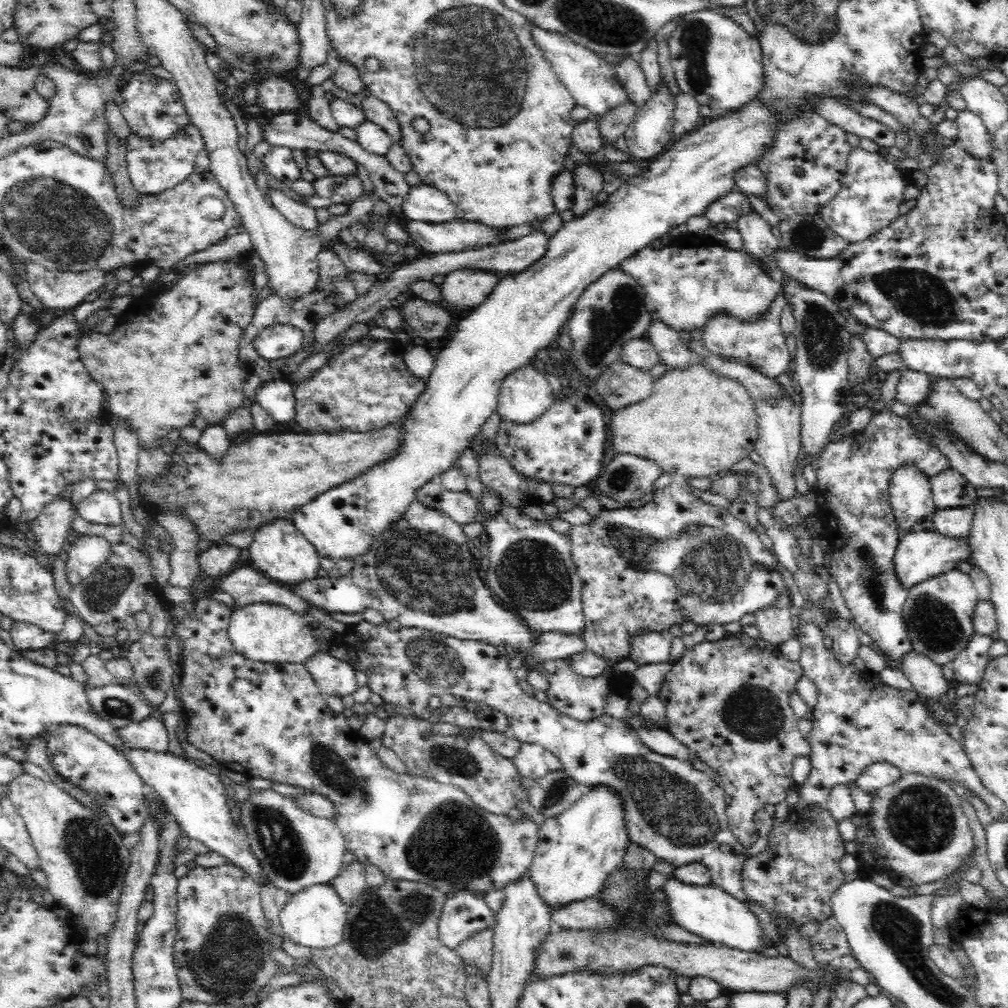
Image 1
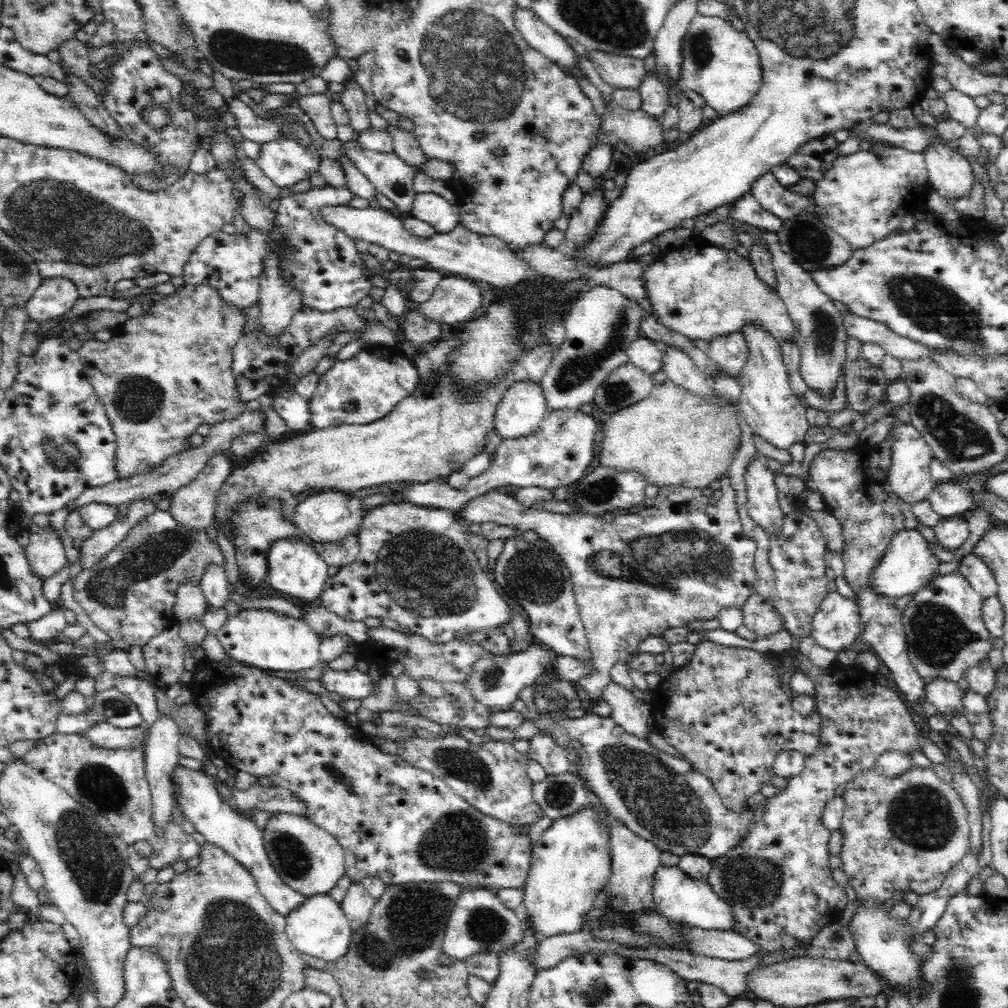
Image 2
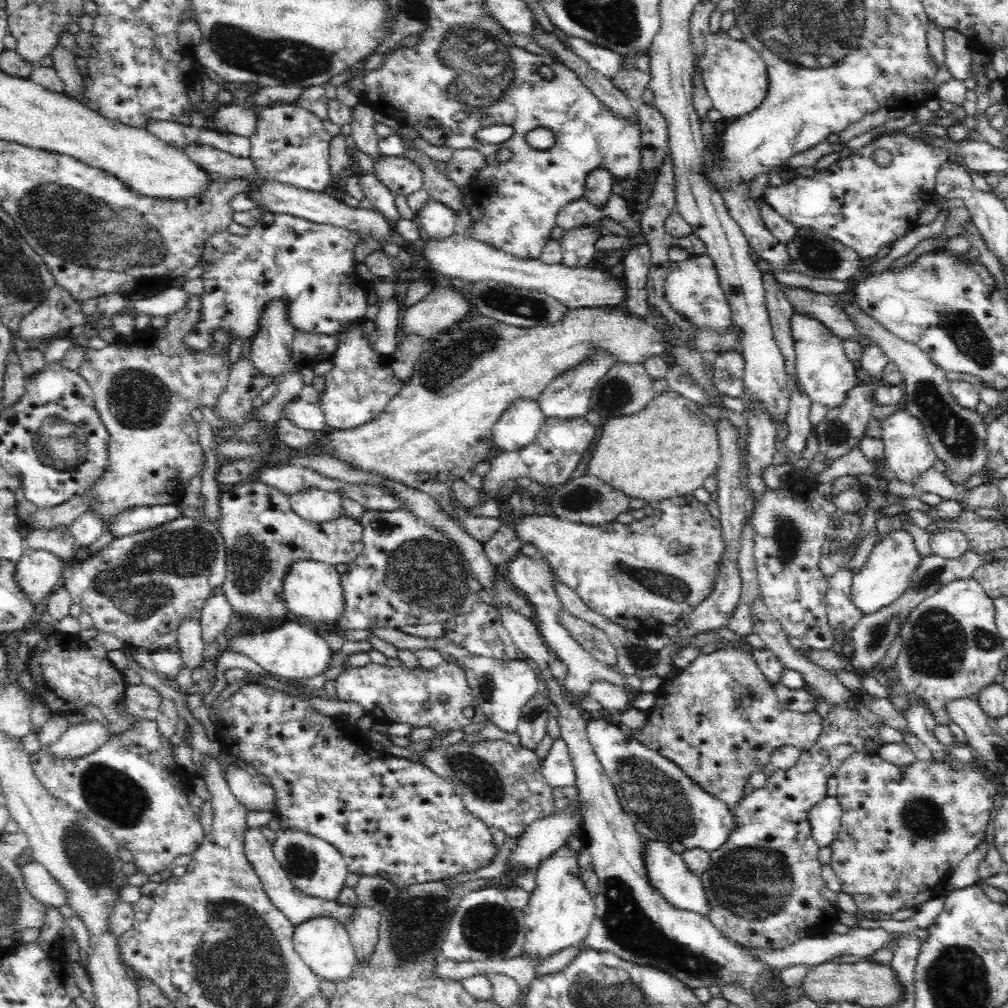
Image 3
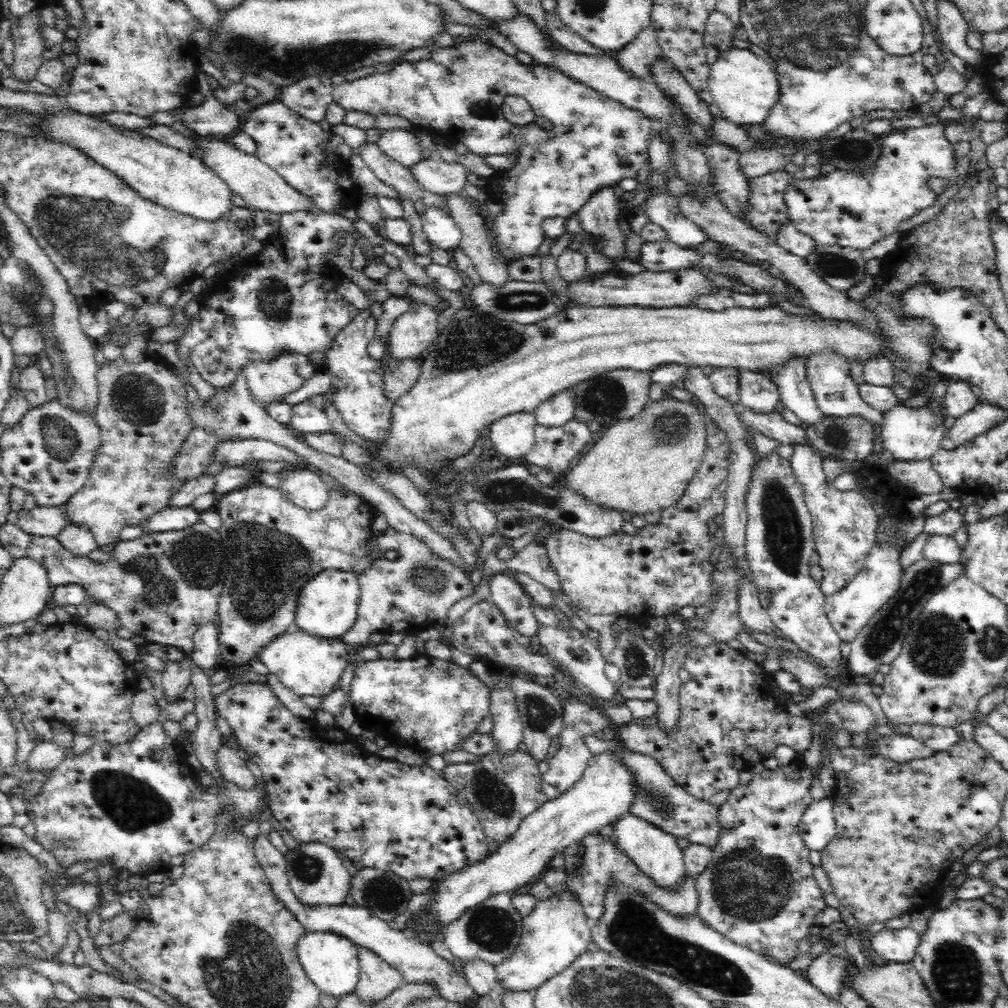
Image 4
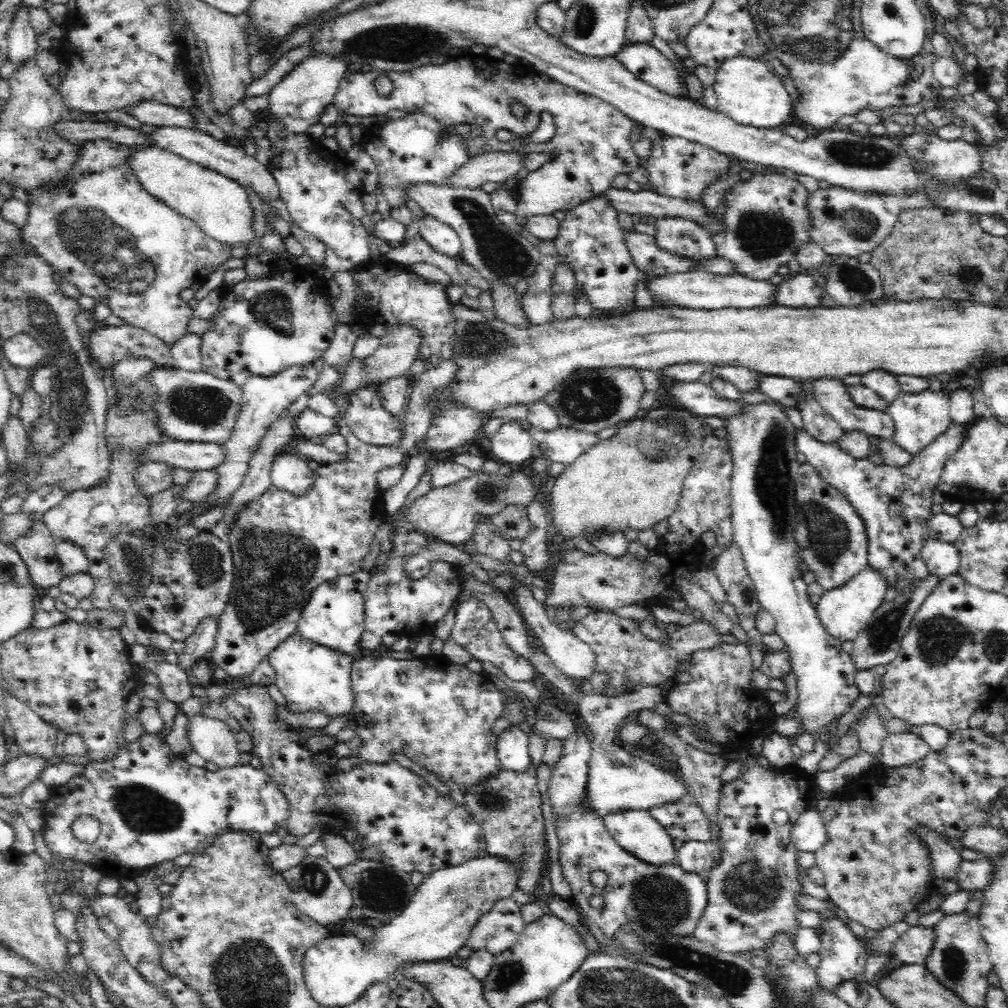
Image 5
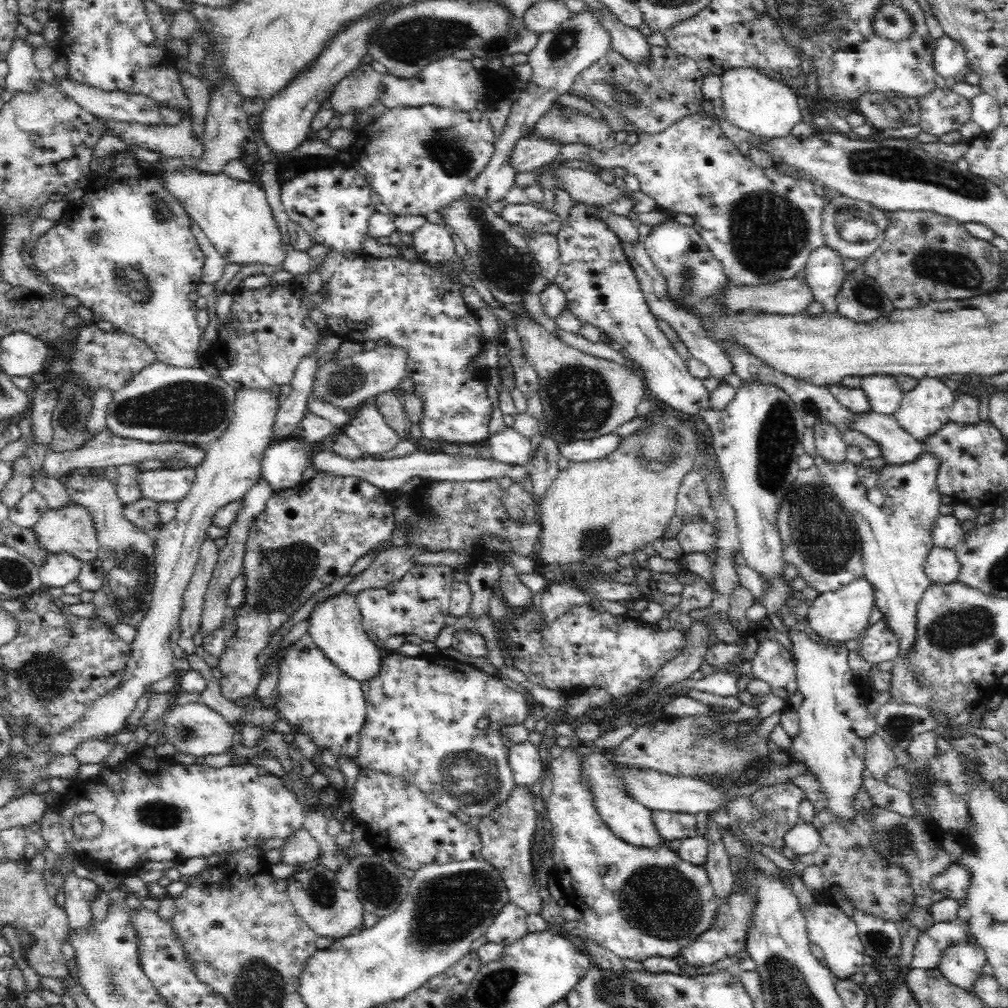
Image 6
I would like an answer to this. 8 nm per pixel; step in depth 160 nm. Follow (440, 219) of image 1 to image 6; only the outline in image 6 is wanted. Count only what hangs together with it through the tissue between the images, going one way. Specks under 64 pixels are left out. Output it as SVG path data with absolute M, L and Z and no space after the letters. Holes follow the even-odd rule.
M427 223L418 228L413 236L413 243L407 251L420 261L436 267L447 264L454 256L454 241L447 226Z

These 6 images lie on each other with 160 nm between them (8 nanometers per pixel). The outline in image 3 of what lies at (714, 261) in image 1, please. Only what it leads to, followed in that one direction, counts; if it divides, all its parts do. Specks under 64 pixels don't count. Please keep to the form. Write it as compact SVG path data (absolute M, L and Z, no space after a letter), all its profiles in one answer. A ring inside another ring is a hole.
M705 253L692 256L690 260L680 262L680 264L672 262L670 272L666 276L666 282L664 282L666 299L672 305L672 309L690 323L706 325L707 327L714 327L714 329L725 329L731 324L731 308L720 286L712 261L709 255ZM800 314L792 316L792 335L796 341L797 377L799 384L814 404L834 410L845 400L846 394L856 386L858 367L844 352L844 340L819 320Z

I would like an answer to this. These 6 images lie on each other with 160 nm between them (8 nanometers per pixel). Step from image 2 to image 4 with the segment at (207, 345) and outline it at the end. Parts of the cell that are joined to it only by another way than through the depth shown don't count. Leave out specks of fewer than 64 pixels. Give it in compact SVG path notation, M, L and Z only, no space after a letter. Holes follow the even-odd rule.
M148 354L144 361L136 364L127 364L121 355L113 362L106 361L98 366L96 379L100 400L94 419L99 428L99 445L84 486L61 507L68 524L85 526L93 534L99 550L113 548L121 540L120 532L126 526L141 527L142 522L148 522L167 506L170 496L186 482L171 478L167 472L167 462L192 430L185 411L185 385L172 373L172 368L155 354Z

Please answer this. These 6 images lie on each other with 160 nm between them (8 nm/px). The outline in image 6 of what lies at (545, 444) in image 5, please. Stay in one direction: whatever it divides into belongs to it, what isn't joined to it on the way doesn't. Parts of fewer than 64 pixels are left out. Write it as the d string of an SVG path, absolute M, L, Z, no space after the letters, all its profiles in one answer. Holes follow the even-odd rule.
M604 434L591 441L578 441L560 445L560 454L570 462L590 462L610 456L620 446L622 440L618 434Z

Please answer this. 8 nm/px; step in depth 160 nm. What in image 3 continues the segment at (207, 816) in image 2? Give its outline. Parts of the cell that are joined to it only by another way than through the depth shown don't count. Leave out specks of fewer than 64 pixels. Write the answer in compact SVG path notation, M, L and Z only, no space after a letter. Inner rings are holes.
M248 827L245 834L245 853L254 867L266 894L270 897L273 905L281 910L296 927L302 922L314 920L314 918L329 918L339 925L348 926L354 920L354 906L340 904L336 901L327 901L305 895L300 889L292 884L285 870L280 866L273 853L271 833L261 827Z

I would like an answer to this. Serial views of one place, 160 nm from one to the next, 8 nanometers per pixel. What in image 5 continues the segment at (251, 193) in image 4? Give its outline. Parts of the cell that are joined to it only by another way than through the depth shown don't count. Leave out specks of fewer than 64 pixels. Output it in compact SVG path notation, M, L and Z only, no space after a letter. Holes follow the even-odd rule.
M181 126L157 127L156 130L152 130L150 134L148 133L148 139L150 139L150 144L148 145L150 147L158 148L160 151L198 163L208 170L215 170L241 183L244 187L250 186L264 202L280 199L278 185L271 172L267 169L267 165L258 162L252 156L248 156L242 146L234 146L228 142L218 141L198 128Z

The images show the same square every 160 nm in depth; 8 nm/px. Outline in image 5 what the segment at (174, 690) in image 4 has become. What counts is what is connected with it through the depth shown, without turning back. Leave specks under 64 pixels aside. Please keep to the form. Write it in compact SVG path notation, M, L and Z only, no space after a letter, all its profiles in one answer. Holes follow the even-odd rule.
M206 616L194 634L185 640L185 648L178 654L177 665L182 670L190 670L202 657L206 657L213 649L219 630L219 618Z

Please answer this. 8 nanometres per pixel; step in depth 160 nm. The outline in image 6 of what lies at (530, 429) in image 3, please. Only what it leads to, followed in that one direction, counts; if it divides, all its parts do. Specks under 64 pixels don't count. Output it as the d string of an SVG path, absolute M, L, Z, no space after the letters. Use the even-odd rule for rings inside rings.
M508 427L493 435L485 442L494 460L520 466L533 457L535 441L522 436L516 429Z

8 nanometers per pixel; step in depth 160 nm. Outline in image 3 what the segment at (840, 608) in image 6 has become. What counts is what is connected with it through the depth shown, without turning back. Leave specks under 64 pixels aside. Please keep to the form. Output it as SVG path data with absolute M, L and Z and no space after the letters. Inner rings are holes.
M896 529L878 539L865 567L853 578L850 592L852 607L860 615L870 615L892 604L896 598L900 598L908 590L910 578L918 568L920 560L922 556L914 546L912 535L906 530Z

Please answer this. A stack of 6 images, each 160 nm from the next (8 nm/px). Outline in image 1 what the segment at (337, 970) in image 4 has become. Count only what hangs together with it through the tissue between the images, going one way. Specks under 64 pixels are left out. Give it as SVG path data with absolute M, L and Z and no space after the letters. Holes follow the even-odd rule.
M332 884L309 886L298 892L286 902L279 914L282 932L291 941L314 950L326 950L342 942L346 922L348 922L348 907L333 889Z

